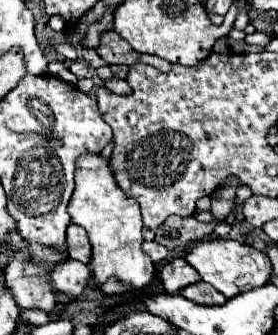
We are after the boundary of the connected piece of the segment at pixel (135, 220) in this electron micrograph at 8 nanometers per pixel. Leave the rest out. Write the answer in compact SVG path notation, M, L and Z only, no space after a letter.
M84 155L78 159L76 169L76 189L68 203L68 213L72 223L86 229L92 257L90 257L90 273L98 287L106 283L106 279L116 279L122 285L130 285L134 291L142 293L148 289L154 279L154 263L140 249L142 245L142 215L140 207L134 199L128 199L120 187L116 185L112 171L108 169L108 161L100 155Z

